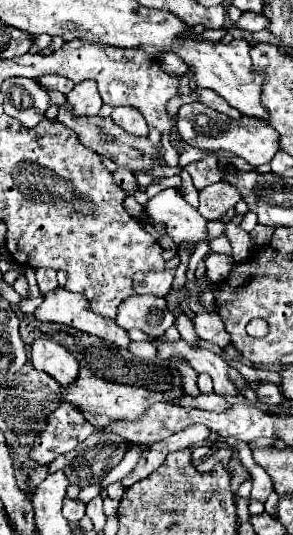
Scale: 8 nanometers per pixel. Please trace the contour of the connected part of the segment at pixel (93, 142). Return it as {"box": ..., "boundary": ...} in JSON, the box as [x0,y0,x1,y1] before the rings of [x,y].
{"box":[46,90,164,174],"boundary":[[[46,90],[48,96],[50,96],[50,104],[56,104],[58,106],[58,122],[68,126],[70,130],[74,130],[78,134],[78,140],[90,148],[92,152],[96,152],[98,156],[110,156],[120,168],[128,168],[130,172],[138,174],[138,172],[152,172],[154,168],[160,168],[164,166],[164,148],[162,144],[156,146],[150,142],[148,136],[132,136],[128,132],[124,132],[120,126],[114,124],[112,118],[102,118],[102,116],[76,116],[72,114],[72,110],[68,108],[68,102],[66,102],[66,96],[62,92],[52,92],[52,90]]]}

